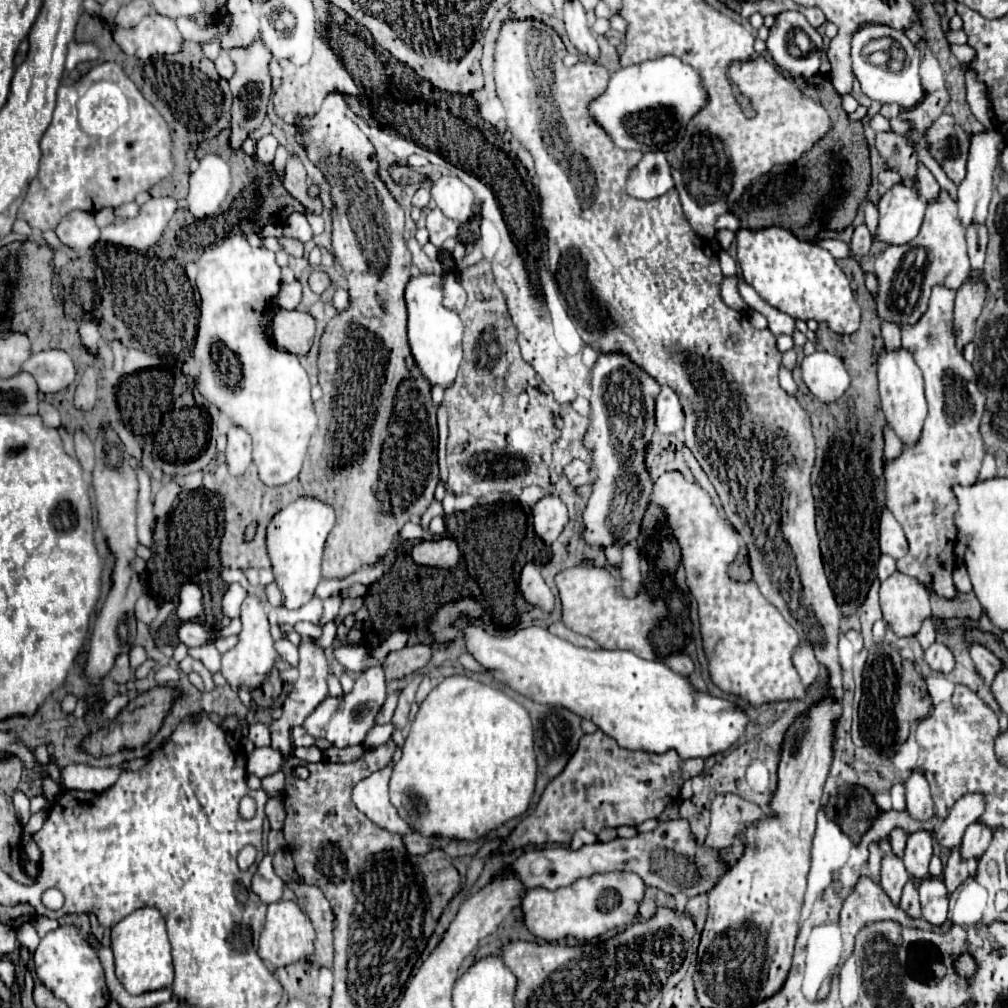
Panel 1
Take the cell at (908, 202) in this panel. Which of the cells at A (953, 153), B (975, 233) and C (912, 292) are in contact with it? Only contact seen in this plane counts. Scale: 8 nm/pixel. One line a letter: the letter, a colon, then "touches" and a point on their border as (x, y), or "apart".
A: apart
B: apart
C: touches (917, 232)

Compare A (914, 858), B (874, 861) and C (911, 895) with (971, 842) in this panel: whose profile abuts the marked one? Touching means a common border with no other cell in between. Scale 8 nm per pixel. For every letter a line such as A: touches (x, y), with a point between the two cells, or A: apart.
A: apart
B: apart
C: apart

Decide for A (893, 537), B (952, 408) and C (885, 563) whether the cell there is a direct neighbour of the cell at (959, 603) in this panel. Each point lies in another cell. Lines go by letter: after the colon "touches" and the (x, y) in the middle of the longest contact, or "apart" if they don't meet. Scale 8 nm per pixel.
A: apart
B: touches (944, 596)
C: apart

